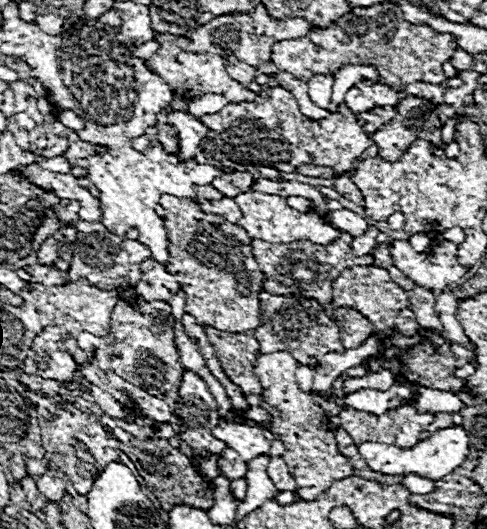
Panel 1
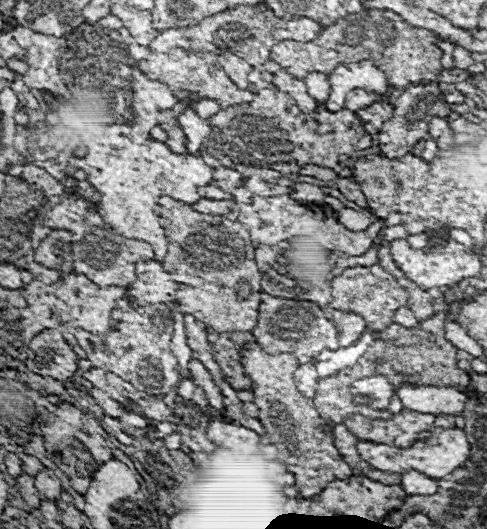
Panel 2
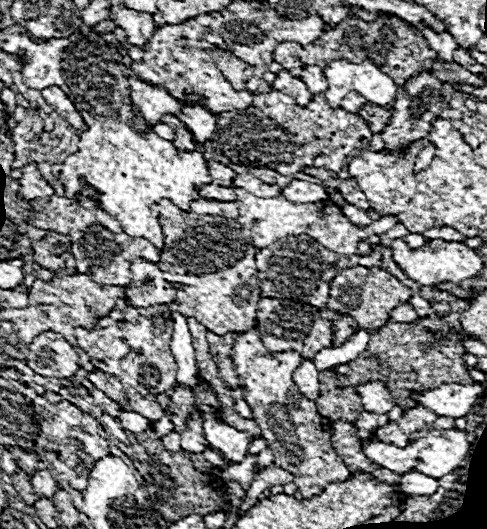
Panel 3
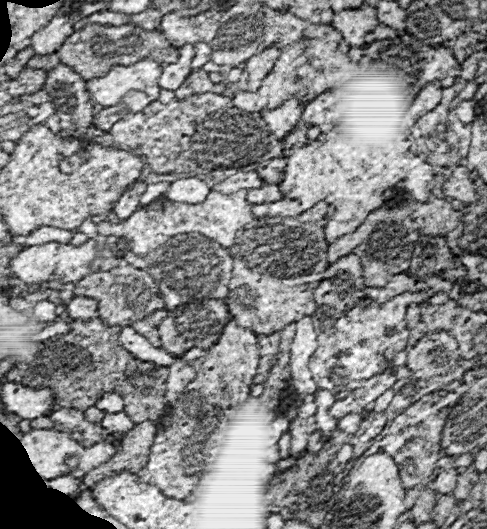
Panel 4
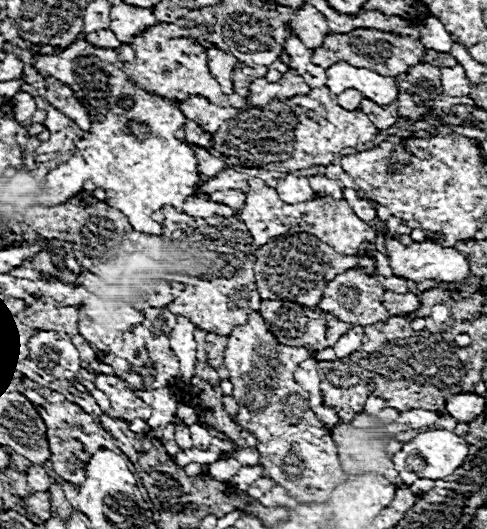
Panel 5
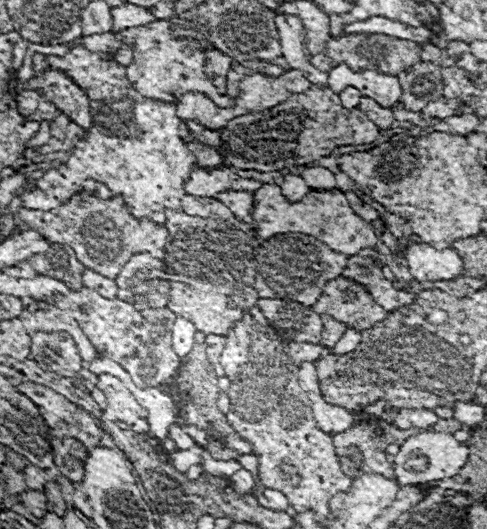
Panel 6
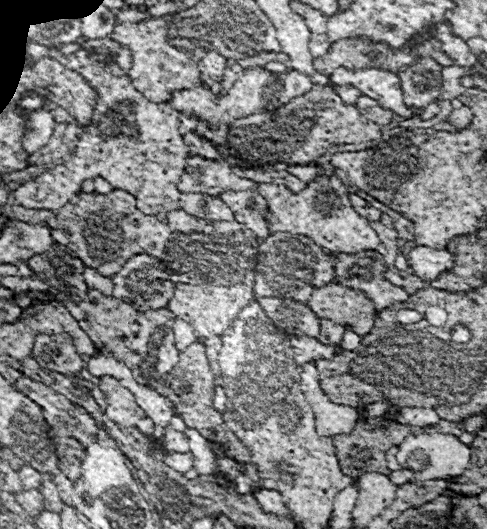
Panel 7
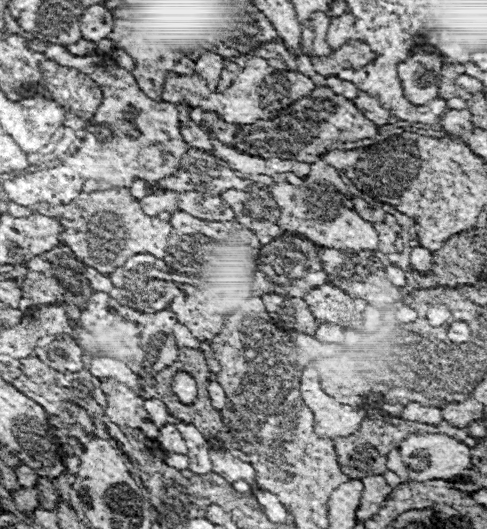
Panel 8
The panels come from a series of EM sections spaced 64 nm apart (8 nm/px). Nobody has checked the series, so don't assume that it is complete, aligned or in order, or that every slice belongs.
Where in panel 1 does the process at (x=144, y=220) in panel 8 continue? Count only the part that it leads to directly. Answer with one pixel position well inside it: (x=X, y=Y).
(x=96, y=248)

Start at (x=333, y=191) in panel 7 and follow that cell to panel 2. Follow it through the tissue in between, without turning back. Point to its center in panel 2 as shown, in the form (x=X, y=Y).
(x=271, y=220)

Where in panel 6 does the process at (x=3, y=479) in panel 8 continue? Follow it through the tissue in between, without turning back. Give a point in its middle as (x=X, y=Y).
(x=15, y=483)

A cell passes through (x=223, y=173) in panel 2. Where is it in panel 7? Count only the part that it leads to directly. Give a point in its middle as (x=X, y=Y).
(x=198, y=145)

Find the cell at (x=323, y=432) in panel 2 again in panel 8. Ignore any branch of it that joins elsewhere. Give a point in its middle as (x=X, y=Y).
(x=261, y=364)

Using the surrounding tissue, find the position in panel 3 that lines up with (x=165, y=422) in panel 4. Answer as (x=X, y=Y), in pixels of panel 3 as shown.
(x=321, y=422)

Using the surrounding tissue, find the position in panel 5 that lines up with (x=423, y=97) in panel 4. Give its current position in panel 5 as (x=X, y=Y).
(x=63, y=97)

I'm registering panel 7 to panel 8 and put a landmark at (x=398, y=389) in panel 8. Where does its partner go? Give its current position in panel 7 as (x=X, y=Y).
(x=398, y=389)

